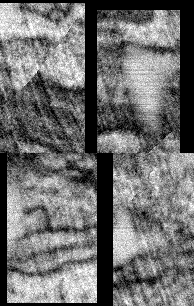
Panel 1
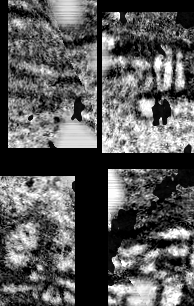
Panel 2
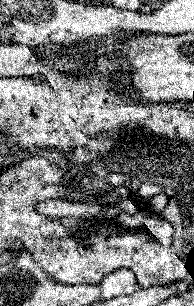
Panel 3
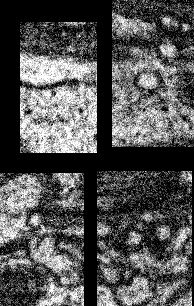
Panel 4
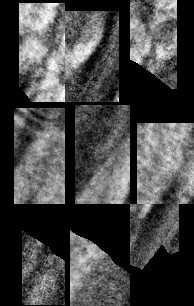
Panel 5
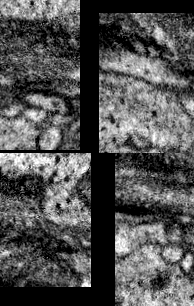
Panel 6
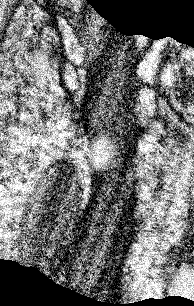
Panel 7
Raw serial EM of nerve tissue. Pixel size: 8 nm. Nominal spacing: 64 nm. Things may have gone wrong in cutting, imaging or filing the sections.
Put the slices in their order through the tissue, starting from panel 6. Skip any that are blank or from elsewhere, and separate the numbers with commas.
6, 2, 4, 3, 1, 5, 7

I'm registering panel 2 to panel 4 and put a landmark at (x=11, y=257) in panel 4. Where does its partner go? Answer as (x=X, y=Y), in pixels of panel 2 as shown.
(x=22, y=299)

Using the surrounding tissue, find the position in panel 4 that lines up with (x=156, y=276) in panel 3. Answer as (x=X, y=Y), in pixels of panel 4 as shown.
(x=163, y=281)

